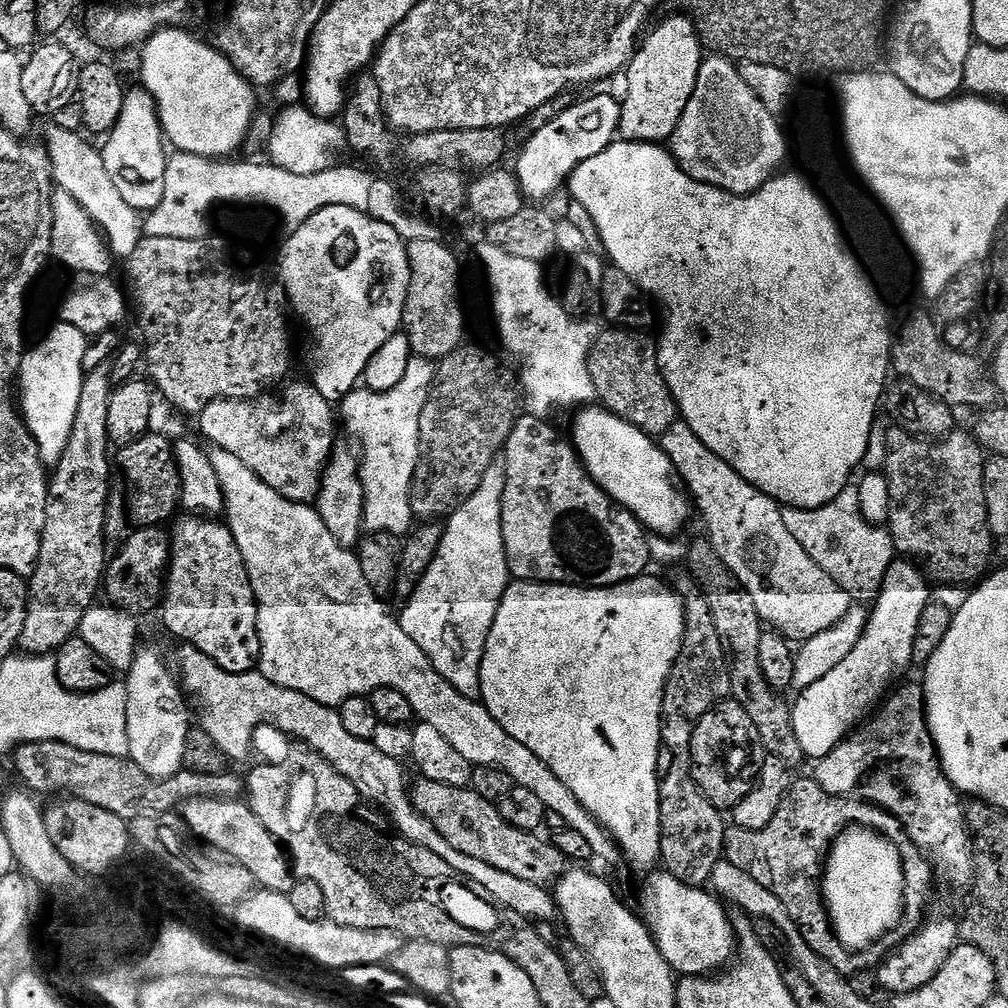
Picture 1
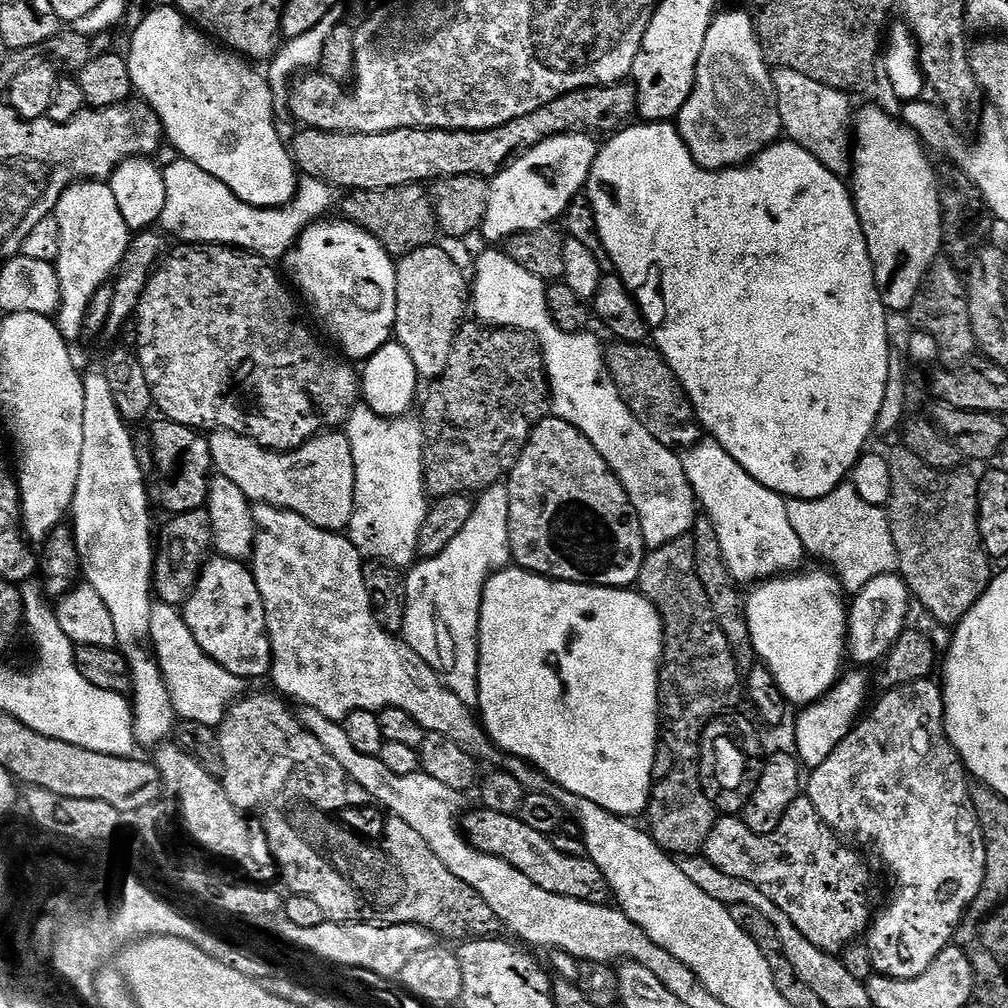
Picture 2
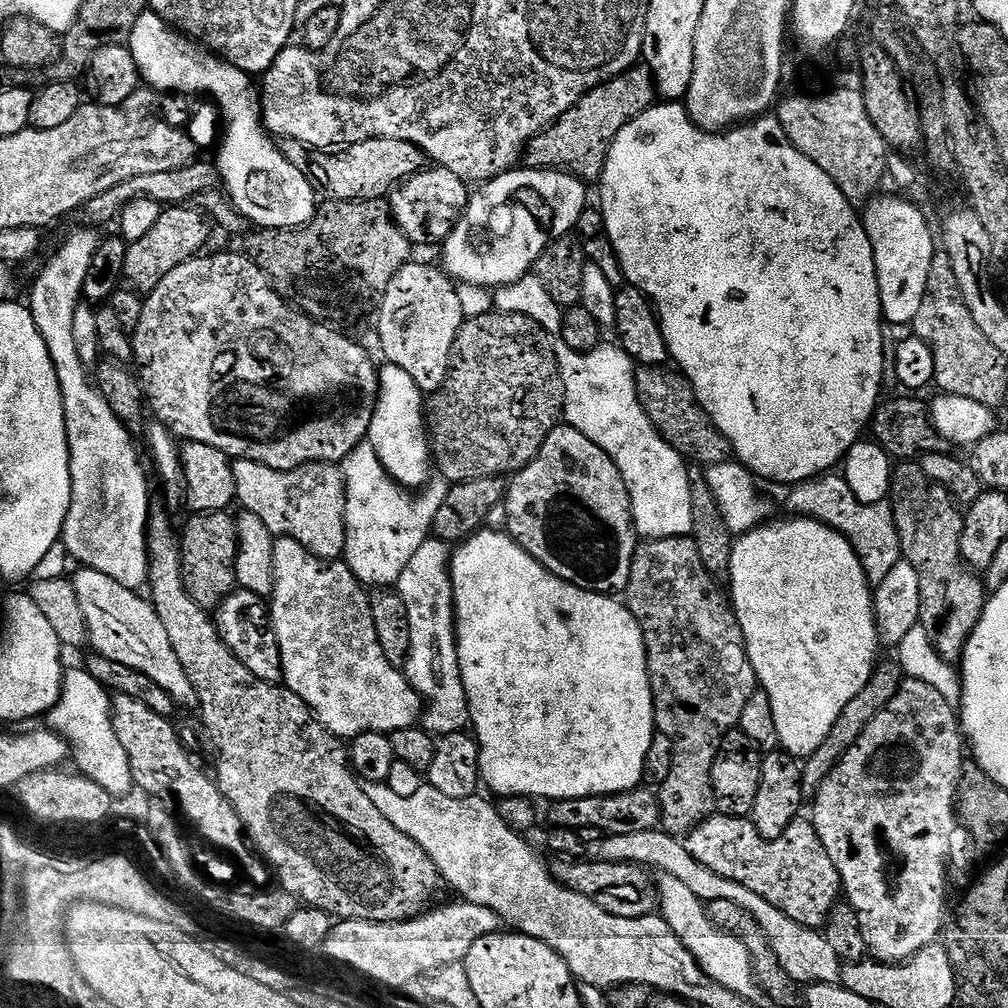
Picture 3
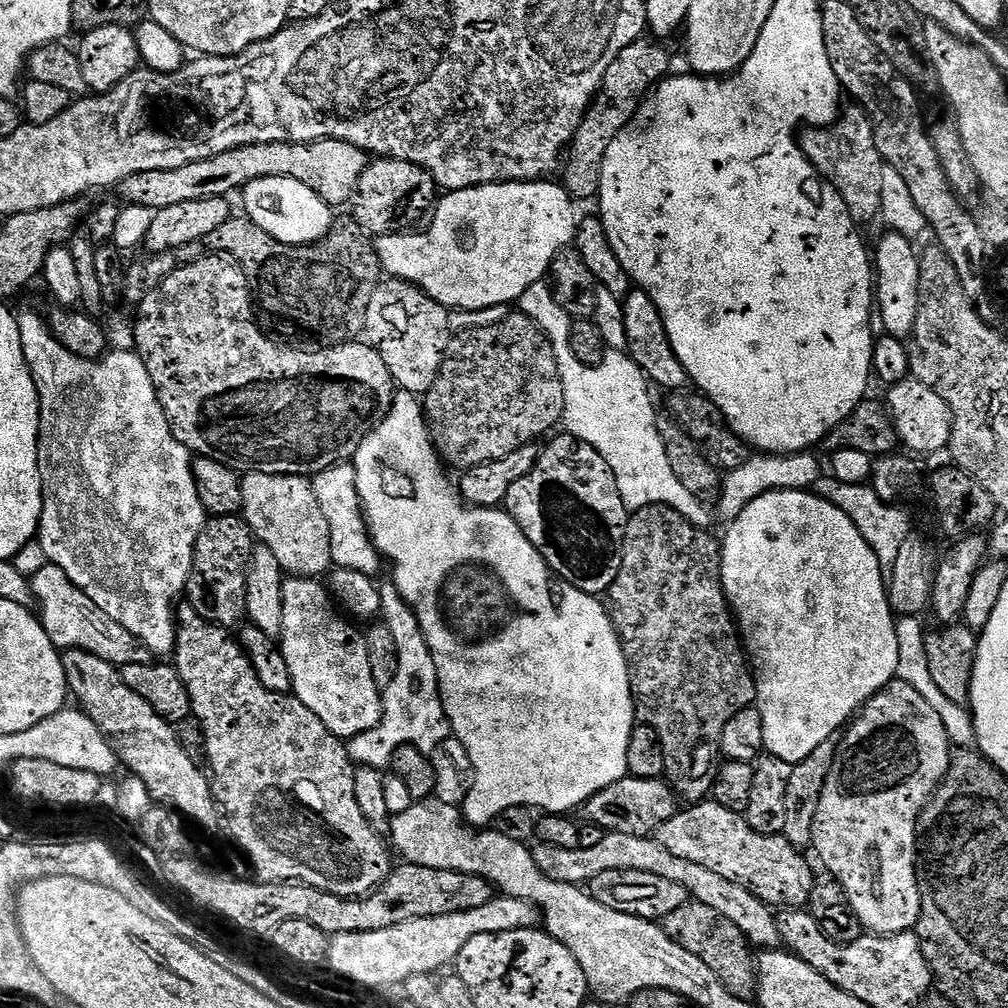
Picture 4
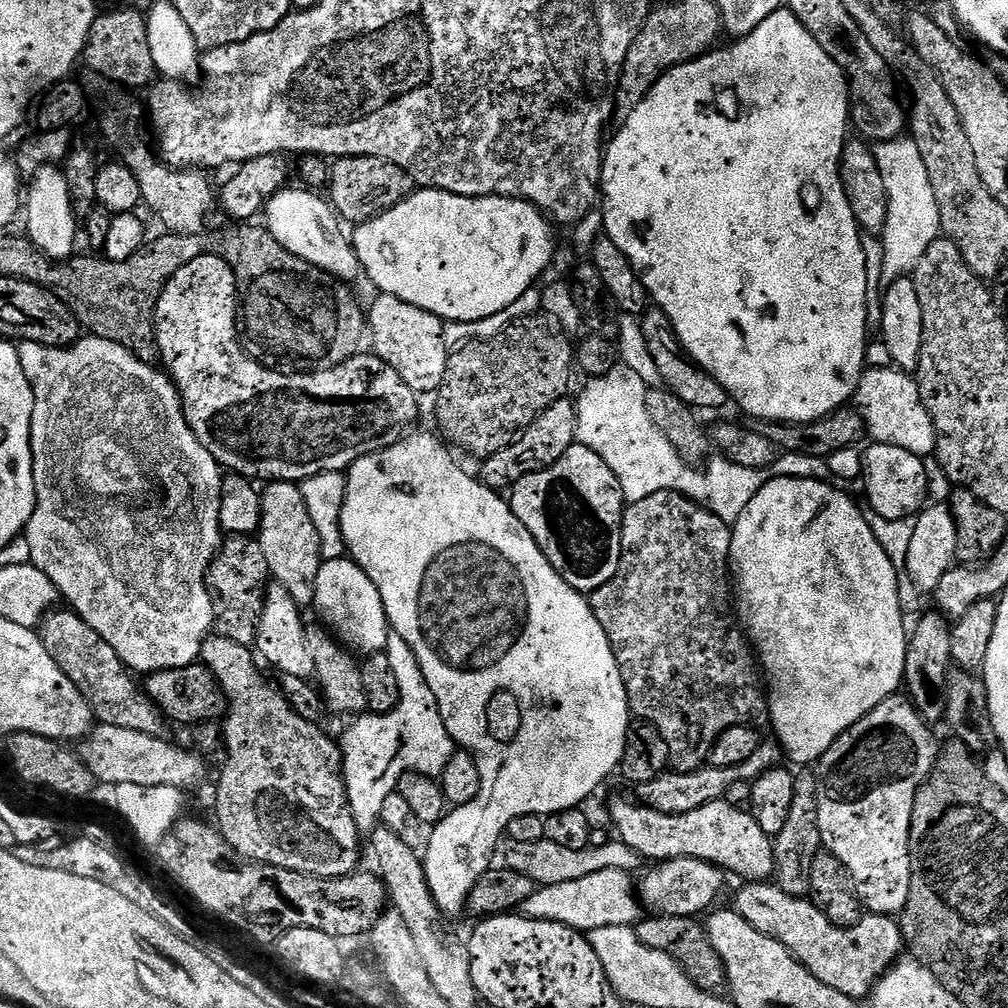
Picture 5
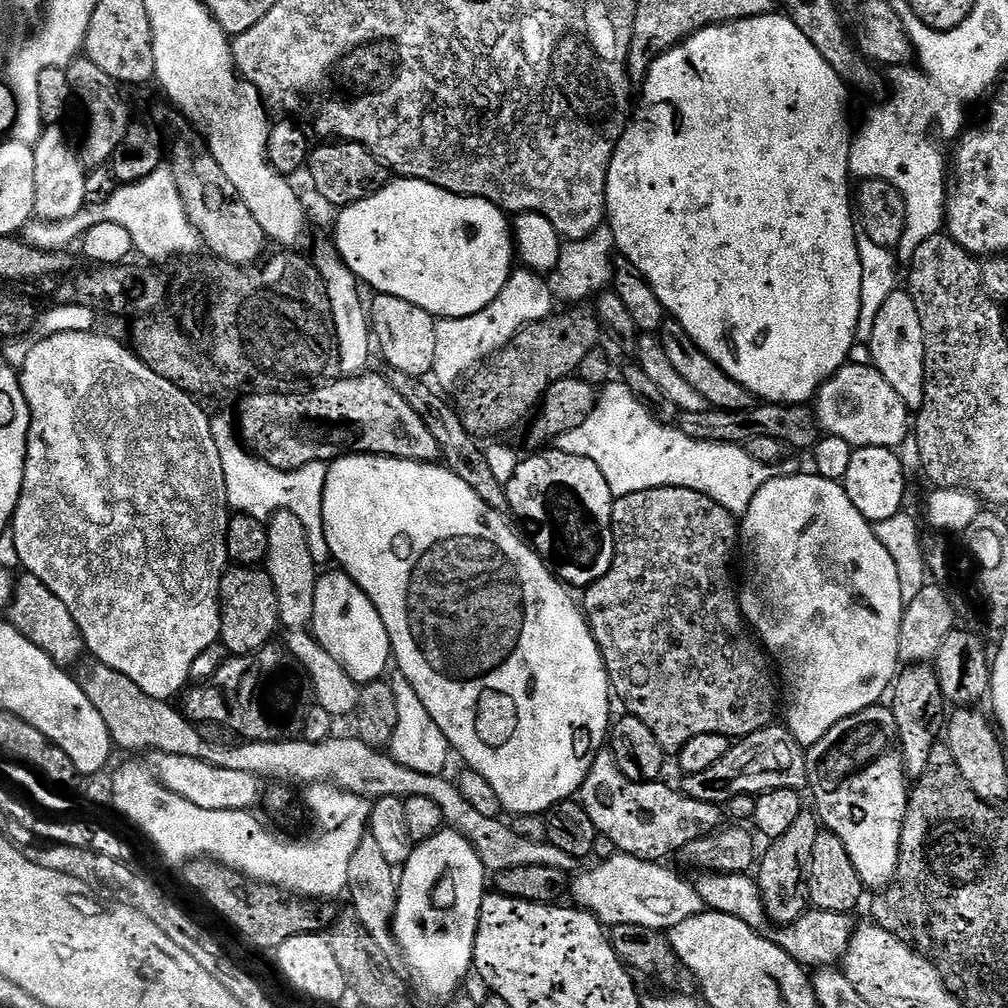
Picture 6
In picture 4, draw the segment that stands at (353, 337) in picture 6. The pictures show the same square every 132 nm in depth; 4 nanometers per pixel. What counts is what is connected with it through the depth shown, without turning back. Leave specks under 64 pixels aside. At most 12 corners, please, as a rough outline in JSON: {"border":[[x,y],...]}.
{"border":[[294,178],[243,188],[248,219],[278,242],[314,244],[333,205]]}

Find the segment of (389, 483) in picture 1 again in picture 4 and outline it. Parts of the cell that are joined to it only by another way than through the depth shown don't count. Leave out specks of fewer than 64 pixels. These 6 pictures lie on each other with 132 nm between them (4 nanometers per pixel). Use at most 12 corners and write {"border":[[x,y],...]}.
{"border":[[351,463],[317,472],[312,489],[332,531],[337,569],[375,577],[373,543]]}

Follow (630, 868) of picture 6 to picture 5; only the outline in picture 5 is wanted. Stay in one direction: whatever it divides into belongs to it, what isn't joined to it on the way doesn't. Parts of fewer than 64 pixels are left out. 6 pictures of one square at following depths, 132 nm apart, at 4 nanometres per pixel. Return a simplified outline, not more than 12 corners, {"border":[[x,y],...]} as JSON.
{"border":[[627,872],[540,886],[522,912],[585,934],[632,926],[642,905]]}

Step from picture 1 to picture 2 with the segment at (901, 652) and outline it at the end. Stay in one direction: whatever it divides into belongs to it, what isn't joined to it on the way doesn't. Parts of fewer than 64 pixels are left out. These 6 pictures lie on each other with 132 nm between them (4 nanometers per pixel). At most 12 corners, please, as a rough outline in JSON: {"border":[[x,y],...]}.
{"border":[[863,671],[799,709],[794,752],[822,766],[852,733],[868,700]]}

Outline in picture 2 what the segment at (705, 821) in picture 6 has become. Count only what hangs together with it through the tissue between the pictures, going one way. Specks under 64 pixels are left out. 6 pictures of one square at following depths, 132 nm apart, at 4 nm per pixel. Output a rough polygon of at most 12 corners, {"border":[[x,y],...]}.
{"border":[[808,795],[759,836],[721,815],[702,855],[818,950],[867,933],[872,876]]}

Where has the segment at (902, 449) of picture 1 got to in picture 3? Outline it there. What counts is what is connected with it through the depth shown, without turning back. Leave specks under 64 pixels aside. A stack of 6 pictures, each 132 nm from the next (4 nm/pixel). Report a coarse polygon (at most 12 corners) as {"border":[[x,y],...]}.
{"border":[[904,462],[890,503],[920,622],[953,666],[986,585],[962,558],[951,494]]}

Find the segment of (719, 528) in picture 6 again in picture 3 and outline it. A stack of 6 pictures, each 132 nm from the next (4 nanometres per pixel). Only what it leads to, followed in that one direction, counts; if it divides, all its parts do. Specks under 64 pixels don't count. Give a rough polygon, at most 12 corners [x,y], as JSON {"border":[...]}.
{"border":[[691,536],[637,543],[626,603],[674,746],[659,827],[718,805],[712,767],[758,690]]}

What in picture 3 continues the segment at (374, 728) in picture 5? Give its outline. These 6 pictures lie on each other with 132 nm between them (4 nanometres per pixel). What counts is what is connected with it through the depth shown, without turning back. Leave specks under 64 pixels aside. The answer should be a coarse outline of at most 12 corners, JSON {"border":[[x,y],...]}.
{"border":[[429,538],[394,588],[422,727],[463,732],[449,545]]}

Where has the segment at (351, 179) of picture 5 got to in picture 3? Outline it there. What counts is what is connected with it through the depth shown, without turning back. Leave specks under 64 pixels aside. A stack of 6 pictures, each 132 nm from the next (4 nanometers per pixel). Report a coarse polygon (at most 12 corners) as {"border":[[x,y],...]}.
{"border":[[439,166],[392,189],[392,219],[413,245],[442,242],[469,185]]}

